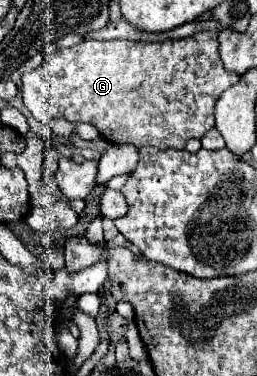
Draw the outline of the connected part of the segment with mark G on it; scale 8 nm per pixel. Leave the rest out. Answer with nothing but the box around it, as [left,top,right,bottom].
[22,31,238,149]

